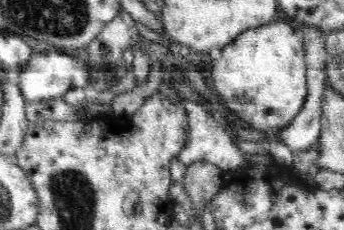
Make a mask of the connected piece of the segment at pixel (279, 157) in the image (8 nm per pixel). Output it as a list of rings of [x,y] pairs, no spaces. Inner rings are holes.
[[[273,21],[239,34],[214,57],[212,64],[212,84],[221,96],[221,103],[239,123],[266,136],[265,145],[271,151],[272,160],[280,166],[292,166],[294,150],[277,134],[304,105],[308,91],[305,54],[300,29],[287,22]]]

